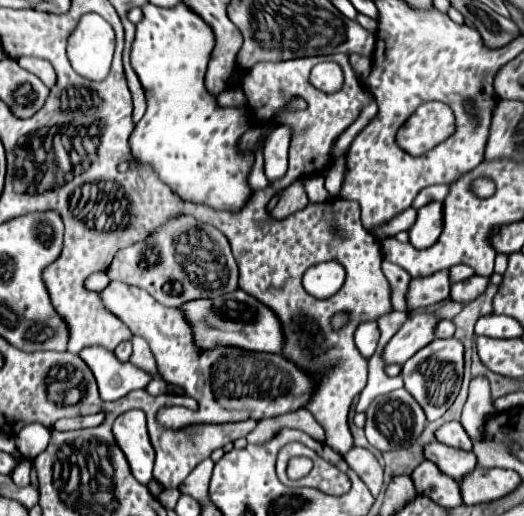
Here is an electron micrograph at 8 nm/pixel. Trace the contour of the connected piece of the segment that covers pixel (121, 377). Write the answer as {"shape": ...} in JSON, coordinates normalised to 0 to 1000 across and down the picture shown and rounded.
{"shape":[[[172,671],[156,678],[153,694],[179,721],[195,775],[229,775],[252,756],[275,754],[290,736],[286,725],[246,700],[225,702],[225,694],[195,671]]]}

